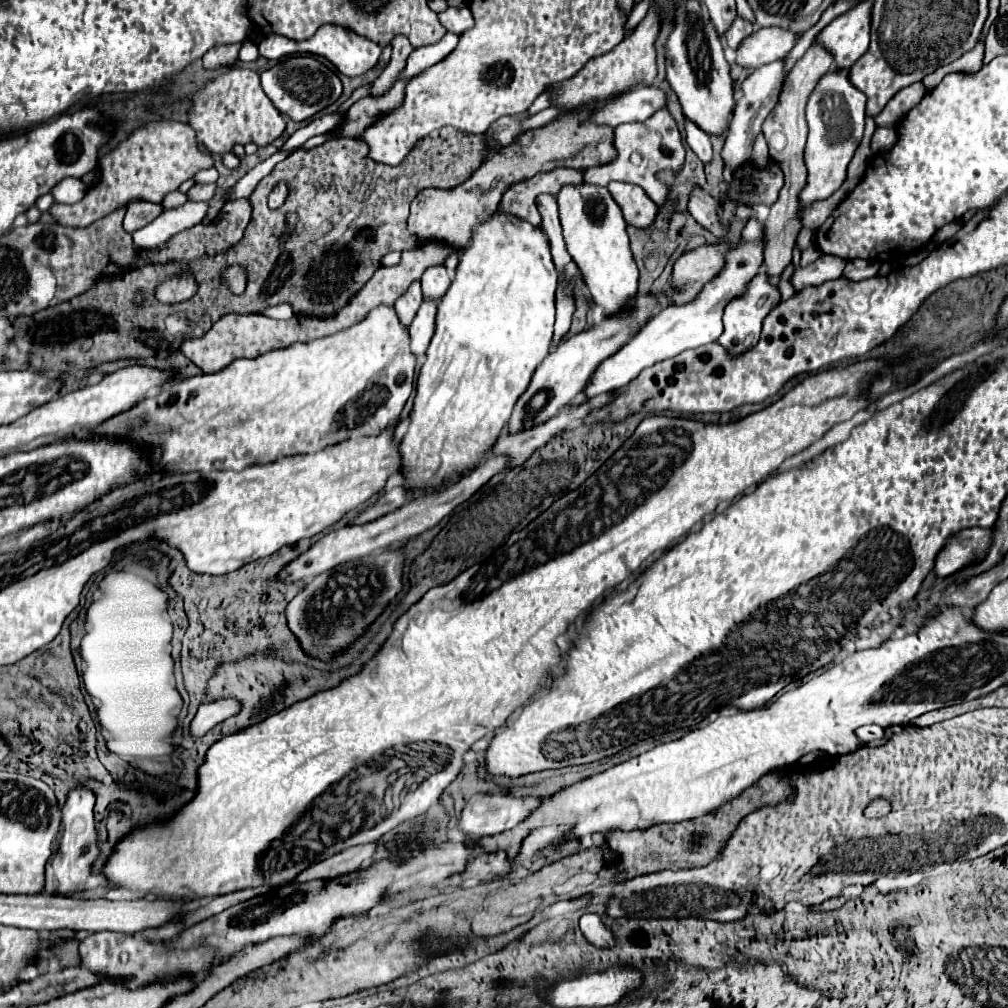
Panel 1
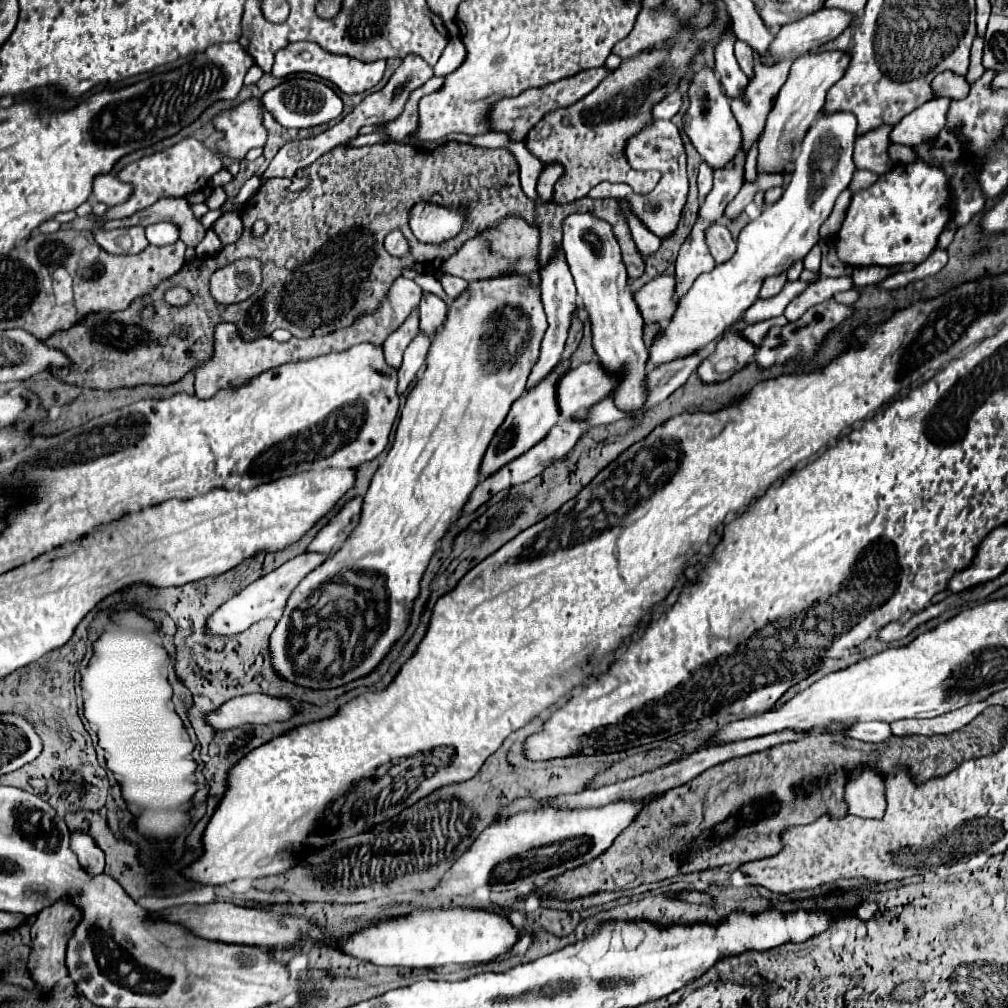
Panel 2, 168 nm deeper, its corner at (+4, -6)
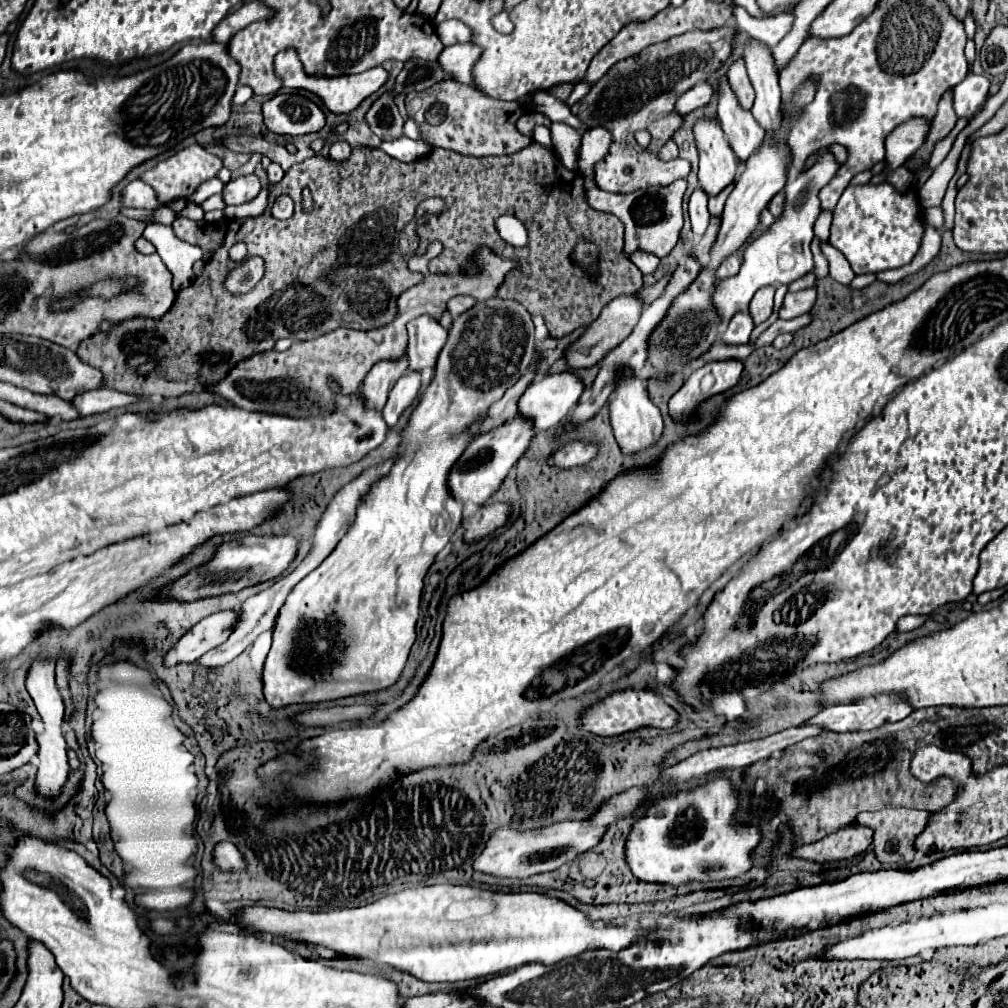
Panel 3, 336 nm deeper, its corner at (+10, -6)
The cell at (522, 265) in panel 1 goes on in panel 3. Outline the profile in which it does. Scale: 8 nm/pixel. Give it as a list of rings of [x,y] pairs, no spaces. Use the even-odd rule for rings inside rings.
[[[492,297],[484,303],[476,303],[470,311],[462,313],[454,323],[452,329],[448,333],[448,341],[438,357],[438,365],[434,371],[434,381],[430,383],[430,387],[424,391],[418,407],[414,409],[408,427],[404,429],[402,437],[406,443],[406,451],[398,455],[396,465],[392,467],[390,475],[386,475],[384,479],[376,481],[372,485],[372,491],[362,499],[360,507],[358,507],[358,515],[354,525],[350,527],[350,531],[342,537],[342,541],[336,545],[336,549],[322,561],[320,567],[316,567],[310,575],[306,575],[288,595],[286,603],[282,605],[278,619],[276,619],[276,627],[274,627],[274,643],[272,649],[266,657],[264,663],[264,697],[270,703],[272,709],[280,709],[286,705],[294,705],[294,703],[324,703],[324,701],[334,701],[334,699],[342,699],[342,697],[352,697],[352,695],[360,695],[360,693],[372,693],[372,691],[380,691],[380,689],[388,689],[392,687],[400,675],[402,669],[406,665],[410,647],[416,641],[416,621],[418,621],[418,609],[420,609],[420,593],[422,593],[422,581],[424,575],[428,573],[428,567],[432,565],[434,557],[438,555],[438,551],[444,549],[446,543],[430,543],[434,537],[452,537],[462,521],[462,503],[456,501],[450,491],[446,489],[446,479],[448,479],[448,471],[452,467],[452,463],[456,463],[456,459],[464,453],[464,449],[468,447],[468,443],[472,441],[472,435],[466,433],[466,427],[472,425],[472,421],[476,421],[484,409],[488,409],[492,405],[492,401],[498,401],[504,391],[508,387],[512,387],[512,383],[516,383],[520,379],[520,373],[524,373],[528,369],[528,365],[534,359],[534,325],[532,325],[532,317],[528,315],[528,311],[516,303],[516,301],[502,301],[498,297]]]

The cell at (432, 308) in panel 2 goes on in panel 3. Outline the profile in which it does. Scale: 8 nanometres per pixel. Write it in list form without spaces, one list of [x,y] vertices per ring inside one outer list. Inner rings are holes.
[[[428,315],[416,317],[408,323],[408,361],[412,371],[422,371],[426,367],[434,369],[436,359],[444,347],[448,331]]]

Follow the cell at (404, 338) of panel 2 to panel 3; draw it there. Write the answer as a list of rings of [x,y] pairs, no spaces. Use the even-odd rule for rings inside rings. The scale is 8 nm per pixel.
[[[402,357],[398,361],[376,363],[376,367],[370,369],[362,385],[360,395],[364,395],[364,405],[372,407],[374,411],[382,411],[390,389],[400,379],[404,369],[408,369],[408,357]]]

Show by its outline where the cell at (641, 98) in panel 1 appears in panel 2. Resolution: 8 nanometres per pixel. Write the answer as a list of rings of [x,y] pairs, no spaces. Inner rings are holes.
[[[670,93],[666,95],[666,99],[662,99],[662,103],[656,103],[652,107],[652,119],[672,119],[682,103],[682,93]]]

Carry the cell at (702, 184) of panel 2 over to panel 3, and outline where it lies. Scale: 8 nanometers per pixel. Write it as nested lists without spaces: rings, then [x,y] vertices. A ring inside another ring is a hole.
[[[700,187],[692,193],[688,209],[690,209],[690,221],[692,221],[694,235],[702,237],[710,223],[710,211],[708,211],[708,195]]]

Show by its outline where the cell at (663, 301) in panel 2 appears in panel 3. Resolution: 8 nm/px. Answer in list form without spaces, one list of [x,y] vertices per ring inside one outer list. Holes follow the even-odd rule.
[[[622,295],[618,299],[612,299],[600,313],[600,317],[586,327],[586,331],[564,349],[564,359],[570,365],[570,369],[584,369],[584,367],[594,367],[600,363],[608,351],[618,347],[636,327],[638,317],[642,313],[642,301],[636,295]]]

